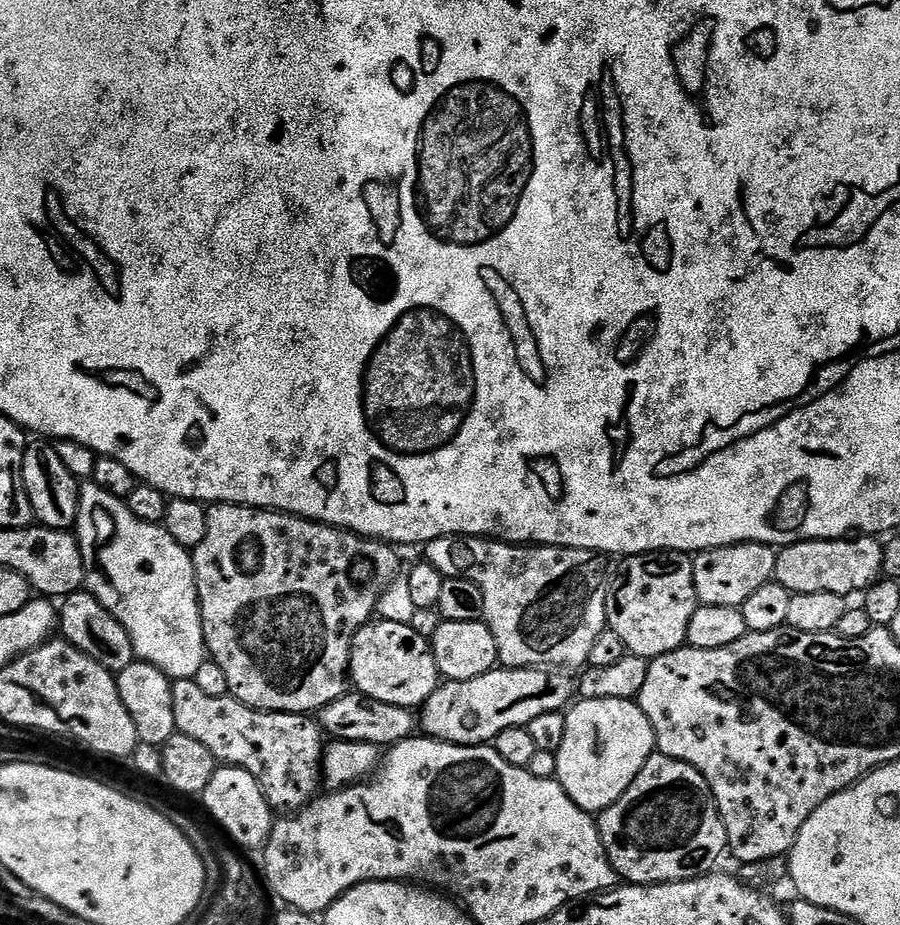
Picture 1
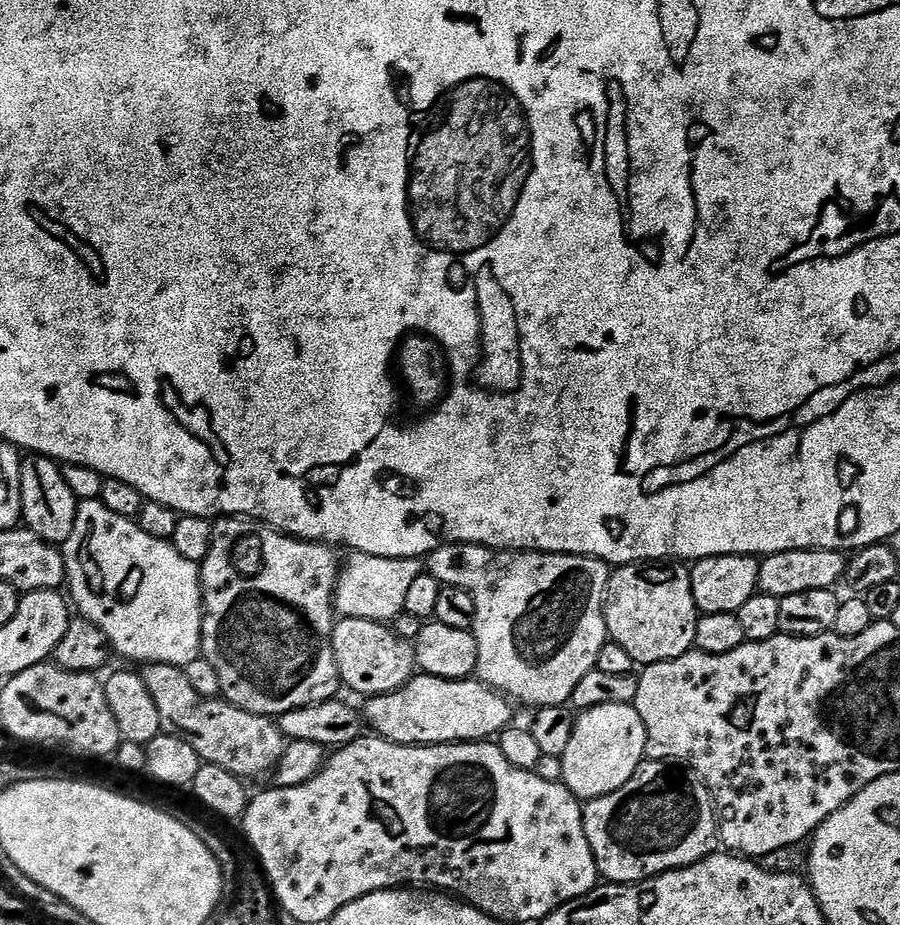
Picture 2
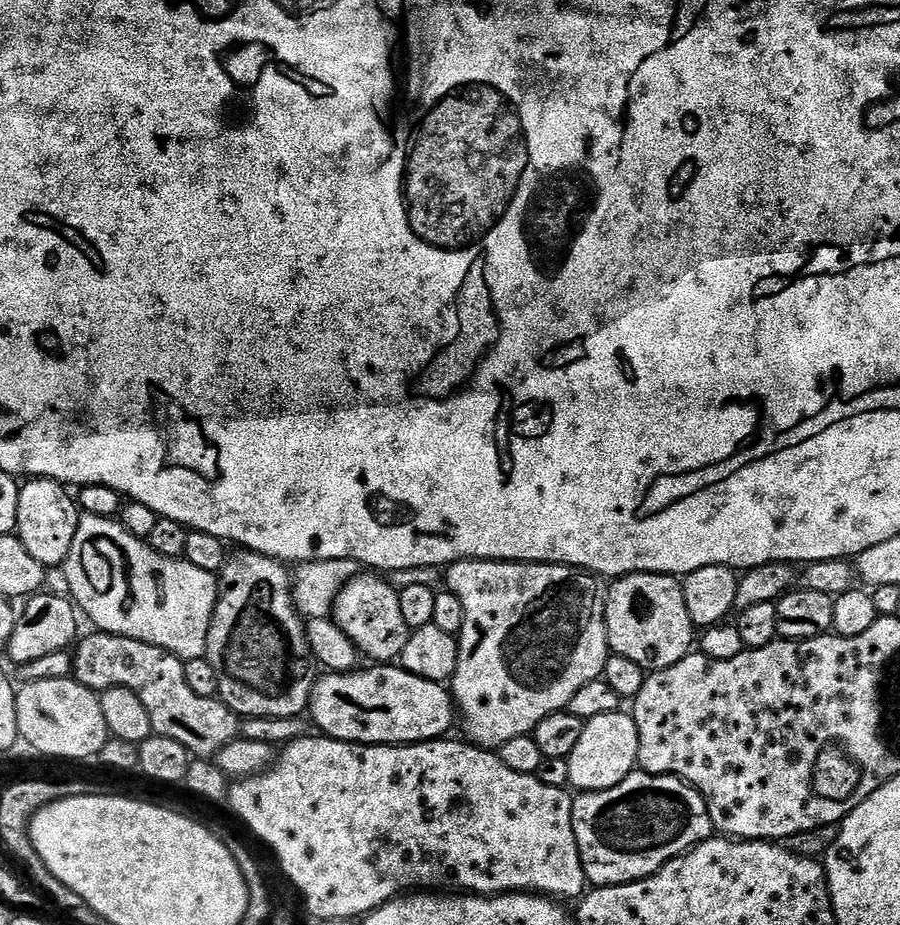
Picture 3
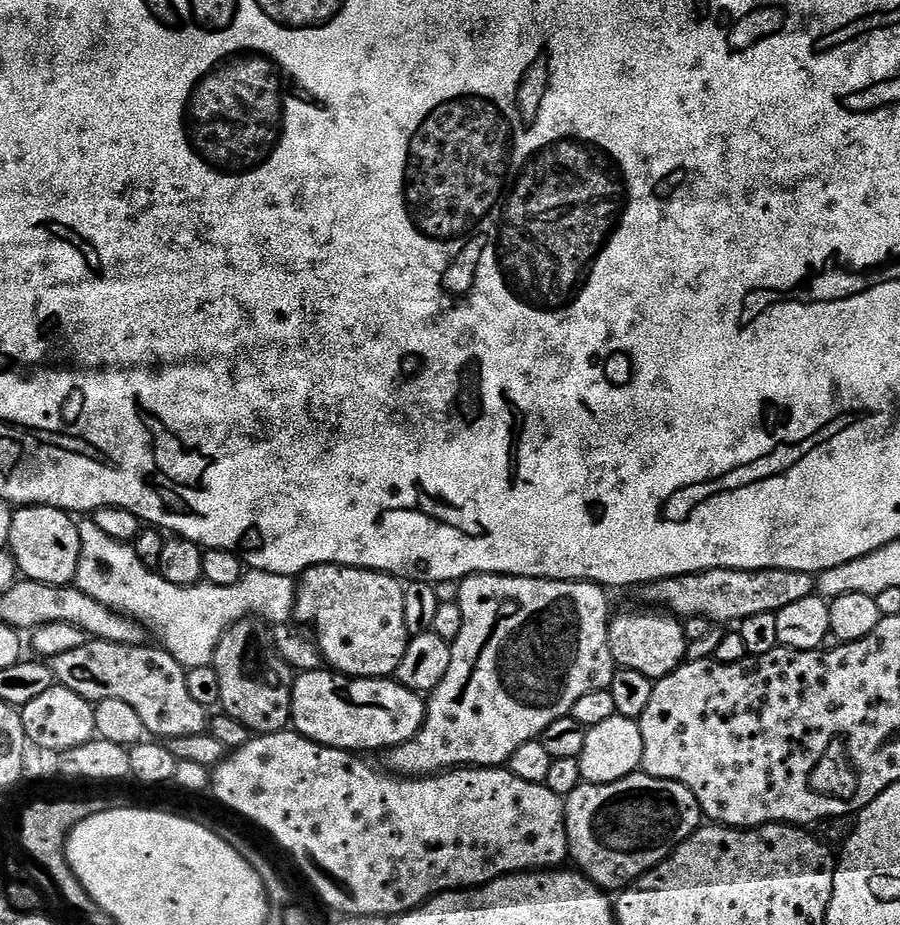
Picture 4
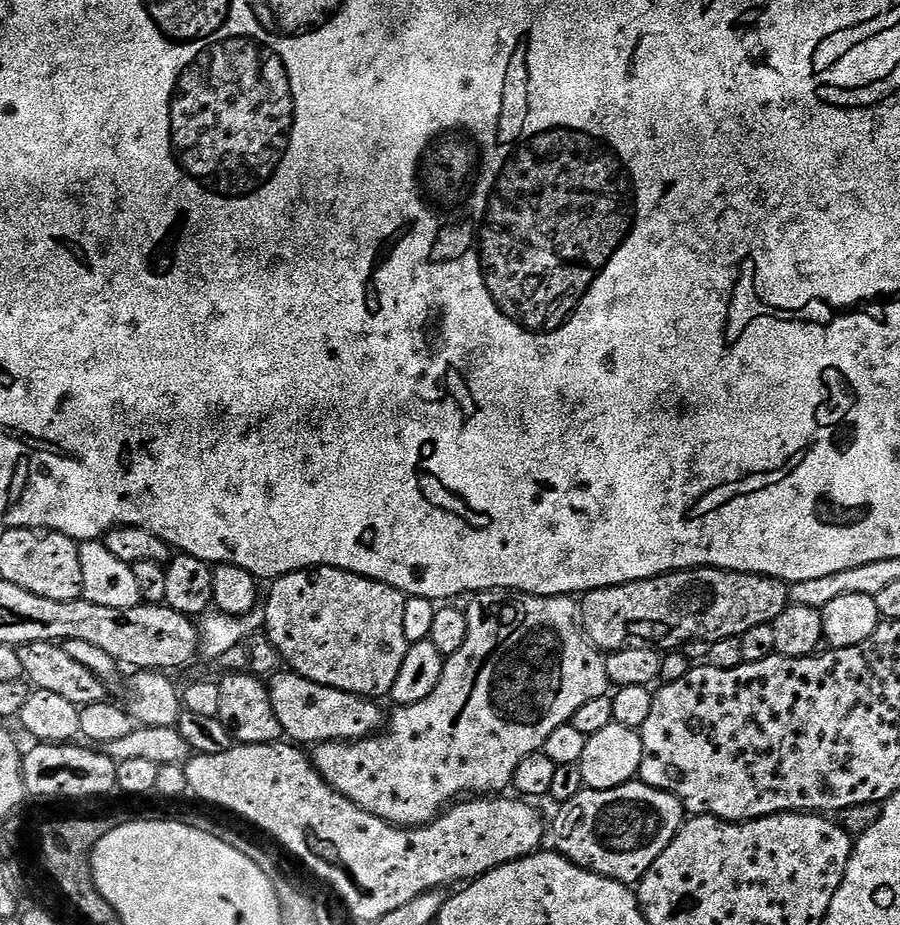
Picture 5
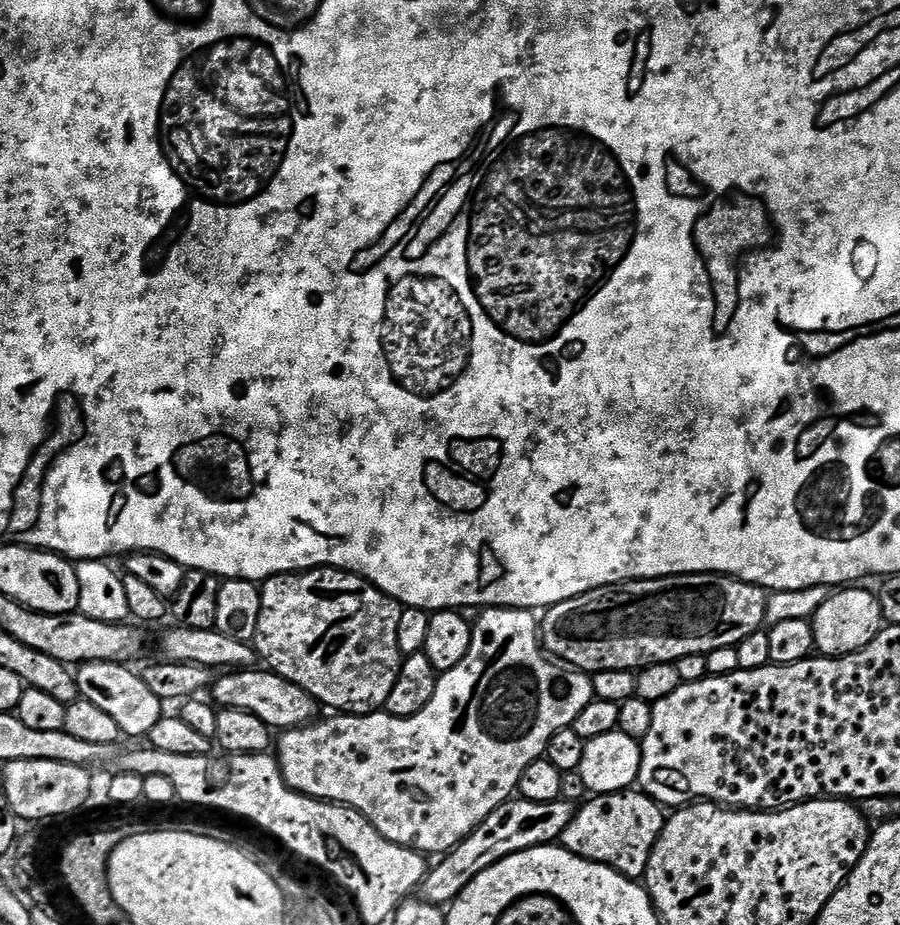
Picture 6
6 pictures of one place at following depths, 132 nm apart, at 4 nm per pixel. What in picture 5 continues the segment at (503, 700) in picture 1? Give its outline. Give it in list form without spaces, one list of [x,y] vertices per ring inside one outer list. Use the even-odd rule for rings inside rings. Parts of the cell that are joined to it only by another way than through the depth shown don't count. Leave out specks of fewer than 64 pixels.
[[[291,670],[275,673],[266,685],[284,736],[297,745],[315,746],[327,744],[330,740],[362,740],[385,727],[386,712],[384,716],[375,699],[315,684]]]

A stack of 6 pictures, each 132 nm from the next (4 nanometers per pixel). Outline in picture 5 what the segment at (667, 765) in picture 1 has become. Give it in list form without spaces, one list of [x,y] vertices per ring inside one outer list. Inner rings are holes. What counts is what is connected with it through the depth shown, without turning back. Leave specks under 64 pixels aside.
[[[629,782],[617,788],[588,786],[556,809],[556,817],[550,820],[546,828],[547,847],[587,872],[597,872],[600,876],[609,876],[629,886],[639,882],[646,870],[654,866],[658,854],[662,854],[662,850],[674,842],[686,823],[684,806],[673,792],[663,792],[643,782]]]

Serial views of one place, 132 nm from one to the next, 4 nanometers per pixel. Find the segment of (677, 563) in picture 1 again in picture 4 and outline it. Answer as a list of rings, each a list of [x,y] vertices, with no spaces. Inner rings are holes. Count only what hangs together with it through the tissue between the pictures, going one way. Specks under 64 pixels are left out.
[[[660,610],[648,611],[652,612],[620,612],[617,616],[615,613],[608,625],[608,641],[612,659],[620,668],[638,670],[638,674],[646,674],[646,678],[655,682],[685,663],[689,641],[677,617]]]

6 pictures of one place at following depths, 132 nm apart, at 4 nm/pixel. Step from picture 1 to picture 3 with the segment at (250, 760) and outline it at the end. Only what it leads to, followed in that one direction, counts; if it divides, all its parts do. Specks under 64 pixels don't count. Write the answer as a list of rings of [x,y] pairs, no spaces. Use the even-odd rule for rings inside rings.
[[[89,631],[89,636],[75,645],[72,658],[72,676],[82,686],[101,693],[111,688],[125,688],[138,694],[142,706],[146,706],[146,714],[150,714],[150,726],[155,735],[162,738],[174,738],[174,742],[182,742],[189,753],[196,758],[212,758],[230,742],[240,736],[241,717],[230,711],[219,698],[202,698],[190,690],[186,682],[184,661],[174,654],[162,650],[158,646],[150,646],[146,642],[138,642],[134,638],[122,638],[109,632]]]

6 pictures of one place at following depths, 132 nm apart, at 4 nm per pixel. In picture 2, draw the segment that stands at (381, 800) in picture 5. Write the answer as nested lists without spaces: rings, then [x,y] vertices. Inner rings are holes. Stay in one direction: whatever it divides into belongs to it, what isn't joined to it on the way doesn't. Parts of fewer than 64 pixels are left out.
[[[443,544],[427,557],[426,568],[442,586],[461,588],[474,598],[474,626],[471,633],[476,637],[478,646],[475,675],[480,683],[487,688],[496,689],[501,696],[507,696],[509,701],[517,705],[525,704],[532,708],[531,710],[567,705],[574,694],[574,686],[578,686],[578,682],[582,682],[586,674],[593,672],[598,662],[598,654],[602,654],[602,646],[609,643],[608,627],[604,621],[604,595],[610,568],[604,561],[595,560],[593,556],[562,556],[559,552],[497,552],[491,548],[483,548],[480,544]]]

